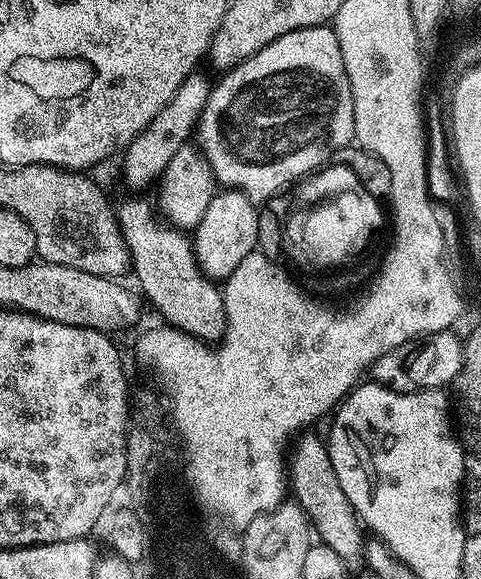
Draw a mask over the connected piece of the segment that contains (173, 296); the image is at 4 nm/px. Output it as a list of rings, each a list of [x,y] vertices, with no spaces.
[[[128,200],[114,212],[128,248],[131,271],[136,271],[140,283],[139,291],[146,300],[148,295],[149,302],[168,319],[165,321],[171,327],[204,342],[219,341],[226,332],[221,289],[200,269],[189,233],[165,222],[153,205],[152,208],[144,200]]]

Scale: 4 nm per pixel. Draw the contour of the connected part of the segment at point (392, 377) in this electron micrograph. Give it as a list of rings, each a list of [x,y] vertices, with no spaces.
[[[455,331],[430,332],[417,339],[408,340],[402,346],[382,354],[374,365],[375,383],[383,384],[384,387],[395,392],[427,392],[429,390],[444,390],[455,381],[456,375],[464,369],[464,345],[461,337],[455,336]]]

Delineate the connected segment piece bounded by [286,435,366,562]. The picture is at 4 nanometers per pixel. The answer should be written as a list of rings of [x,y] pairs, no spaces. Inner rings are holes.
[[[303,436],[295,441],[296,449],[293,452],[291,449],[286,460],[286,480],[291,495],[292,492],[296,495],[293,496],[295,503],[308,515],[309,525],[319,543],[330,546],[330,550],[334,550],[334,554],[338,554],[345,562],[351,561],[351,556],[361,555],[366,543],[362,521],[356,515],[350,498],[346,498],[346,490],[342,490],[338,474],[334,474],[334,462],[330,462],[327,443],[321,437],[319,440],[316,436]]]

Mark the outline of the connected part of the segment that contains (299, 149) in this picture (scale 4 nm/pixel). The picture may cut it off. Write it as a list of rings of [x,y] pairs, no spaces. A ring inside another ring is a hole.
[[[331,27],[303,28],[282,34],[282,38],[270,42],[270,46],[221,76],[224,77],[220,81],[215,81],[202,117],[205,125],[216,128],[216,145],[207,149],[206,155],[217,181],[225,189],[249,196],[253,204],[263,206],[275,192],[315,173],[333,159],[339,148],[353,143],[354,98],[342,62],[342,50]]]

